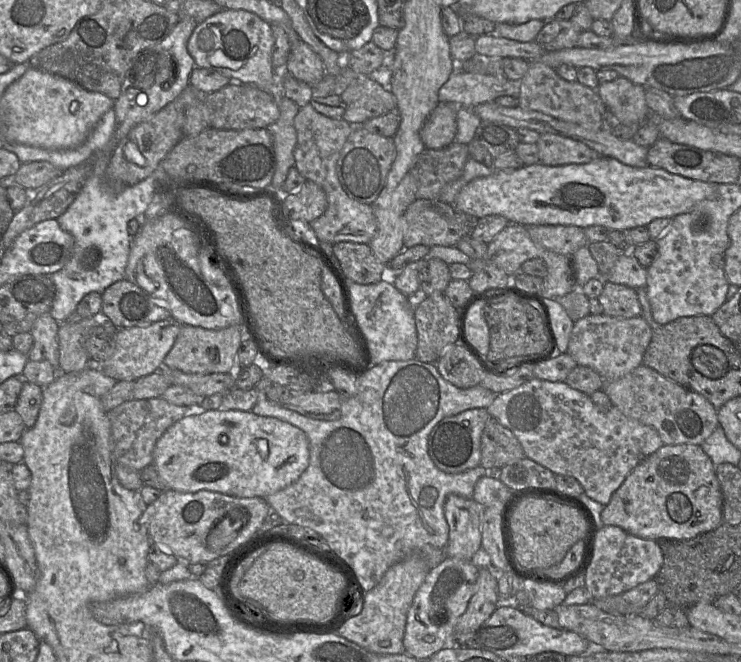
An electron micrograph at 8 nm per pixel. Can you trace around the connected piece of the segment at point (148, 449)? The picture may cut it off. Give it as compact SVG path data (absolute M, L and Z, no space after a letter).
M162 397L131 399L109 411L107 415L111 428L112 449L117 465L140 472L147 465L153 464L153 451L158 439L189 411L192 409L172 404Z

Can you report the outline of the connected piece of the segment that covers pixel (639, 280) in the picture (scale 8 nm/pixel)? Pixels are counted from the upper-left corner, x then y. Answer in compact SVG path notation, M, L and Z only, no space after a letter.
M630 250L630 253L626 252L621 255L610 272L602 278L606 282L623 284L632 288L645 288L647 283L647 268L638 262Z

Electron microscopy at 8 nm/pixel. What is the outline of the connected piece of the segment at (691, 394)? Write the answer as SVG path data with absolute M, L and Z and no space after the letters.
M643 364L623 377L606 383L603 390L624 415L655 428L667 445L701 445L720 425L717 408L704 396Z

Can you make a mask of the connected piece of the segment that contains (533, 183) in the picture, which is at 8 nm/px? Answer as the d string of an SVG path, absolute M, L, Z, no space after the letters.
M595 156L595 158L584 164L566 164L559 166L547 166L542 163L537 163L533 165L524 165L521 168L515 170L495 170L494 173L490 176L479 177L473 179L467 185L465 185L461 191L458 193L457 197L454 200L453 206L456 210L474 216L478 219L483 218L488 215L500 215L505 217L510 223L517 223L524 226L531 225L572 225L579 226L582 228L587 228L594 225L602 225L610 230L618 229L628 229L639 226L647 226L651 221L657 218L674 218L679 214L686 213L694 208L701 201L706 199L715 199L718 195L718 185L716 183L708 183L699 180L693 180L686 178L677 174L672 174L662 168L655 168L648 166L645 168L637 168L626 165L619 160L612 157L605 156Z

